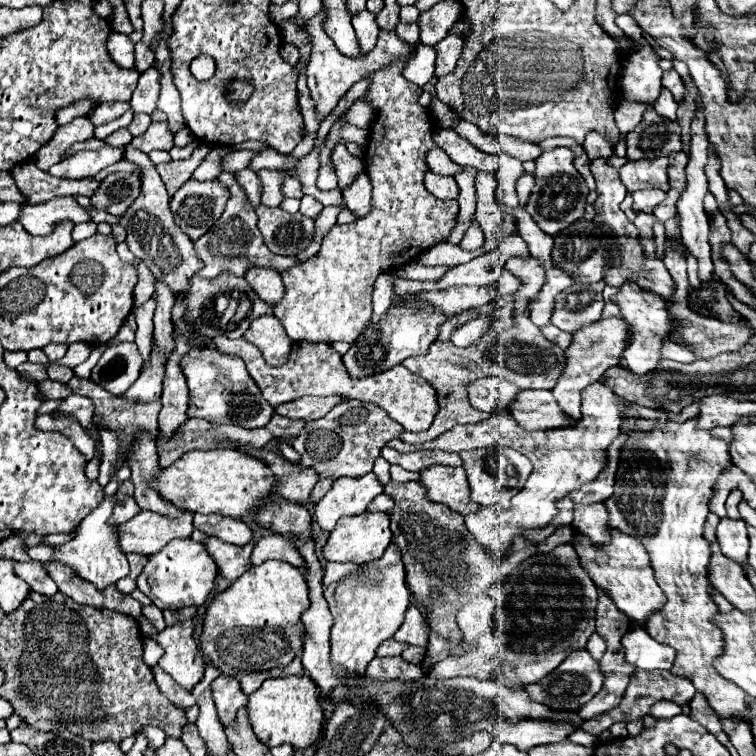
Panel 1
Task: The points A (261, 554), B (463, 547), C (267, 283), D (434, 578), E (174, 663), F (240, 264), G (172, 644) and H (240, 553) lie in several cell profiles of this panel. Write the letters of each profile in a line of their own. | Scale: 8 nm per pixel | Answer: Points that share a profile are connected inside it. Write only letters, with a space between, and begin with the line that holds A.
A
B D
C
E G
F
H

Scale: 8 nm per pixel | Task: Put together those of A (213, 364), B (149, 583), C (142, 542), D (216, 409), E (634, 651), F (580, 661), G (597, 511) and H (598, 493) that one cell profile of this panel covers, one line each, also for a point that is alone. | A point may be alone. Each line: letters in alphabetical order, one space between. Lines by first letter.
A D
B
C
E
F
G
H

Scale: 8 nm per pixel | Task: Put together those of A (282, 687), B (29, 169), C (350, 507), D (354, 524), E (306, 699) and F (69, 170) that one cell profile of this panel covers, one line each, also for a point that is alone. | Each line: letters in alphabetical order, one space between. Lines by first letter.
A E
B
C
D
F

